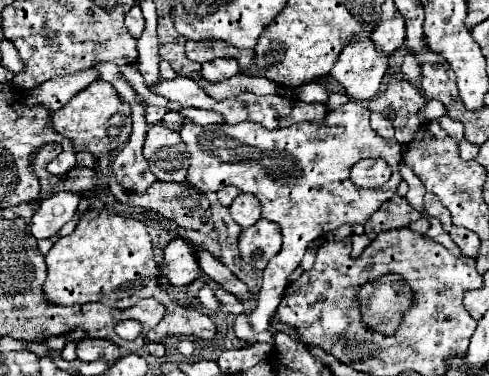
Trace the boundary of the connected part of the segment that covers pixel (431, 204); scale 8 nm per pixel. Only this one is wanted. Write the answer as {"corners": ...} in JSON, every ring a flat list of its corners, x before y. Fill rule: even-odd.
{"corners":[[428,192,428,194,424,196,424,210,426,210,428,216,438,218,438,220,442,222,442,226,444,226,446,232,450,230,450,226,452,226,450,212,446,210,446,206,442,206,442,202,436,198,436,194,430,194,430,192]]}

